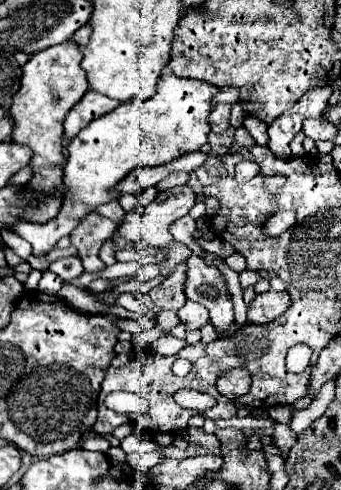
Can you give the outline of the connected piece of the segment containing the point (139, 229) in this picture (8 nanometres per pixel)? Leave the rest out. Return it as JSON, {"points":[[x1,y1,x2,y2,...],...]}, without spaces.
{"points":[[187,183,177,186,166,191,160,191,157,198,141,209,141,213,125,213,123,221,117,227,117,235,121,237,121,241,125,241,127,245,133,243,143,243,143,245,151,245,151,247,163,247,167,243,171,243,171,233,169,227,183,215,187,215,187,211,193,207,193,203,197,202,197,196]]}

